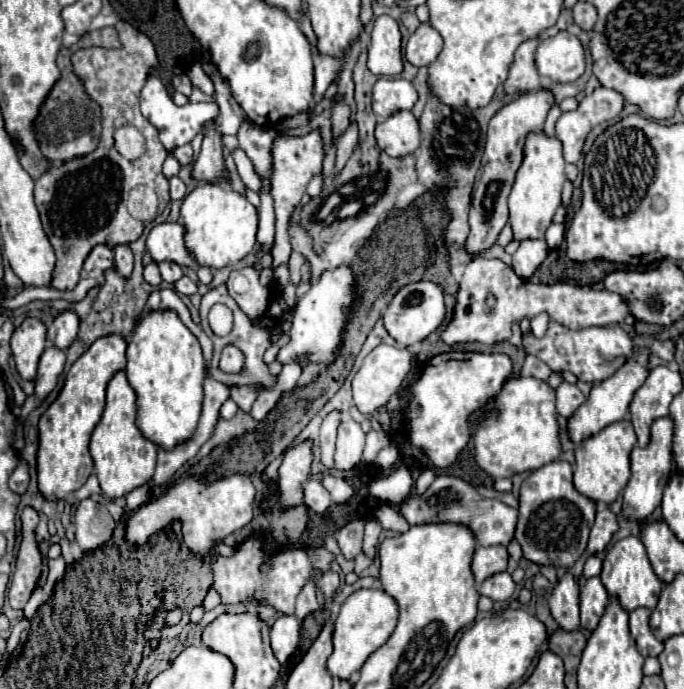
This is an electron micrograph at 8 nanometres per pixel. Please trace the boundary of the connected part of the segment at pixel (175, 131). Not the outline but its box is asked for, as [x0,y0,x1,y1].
[140,76,219,150]

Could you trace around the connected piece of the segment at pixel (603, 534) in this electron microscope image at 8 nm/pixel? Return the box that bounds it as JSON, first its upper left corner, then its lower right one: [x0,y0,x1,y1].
[588,508,618,554]

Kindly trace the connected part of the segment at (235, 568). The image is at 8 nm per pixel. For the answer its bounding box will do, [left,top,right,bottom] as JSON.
[212,536,340,614]

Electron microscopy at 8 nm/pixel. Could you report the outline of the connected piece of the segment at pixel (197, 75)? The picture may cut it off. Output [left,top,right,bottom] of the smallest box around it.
[188,64,214,96]

